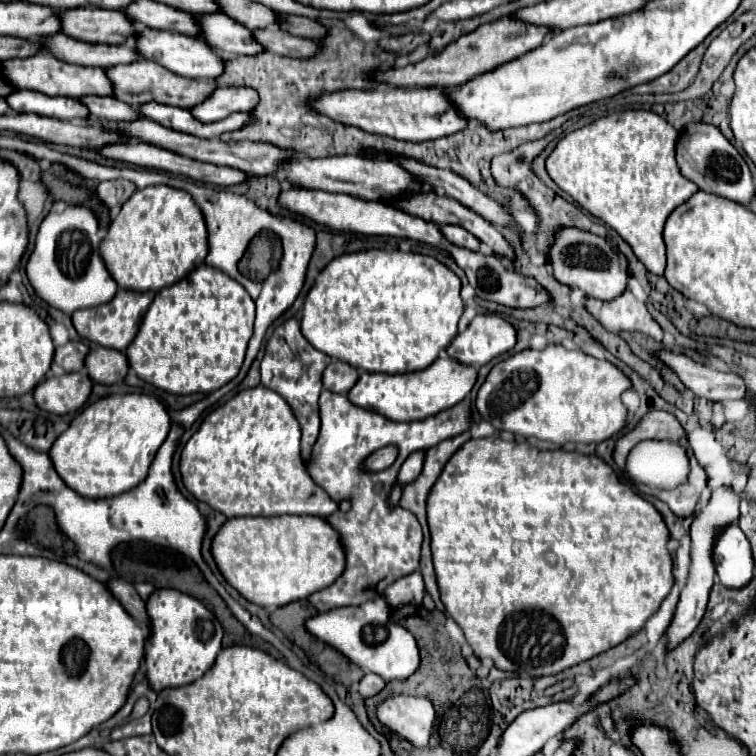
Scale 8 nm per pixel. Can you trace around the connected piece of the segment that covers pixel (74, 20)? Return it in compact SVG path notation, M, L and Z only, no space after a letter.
M78 7L64 9L58 13L62 33L86 43L108 43L118 45L126 43L136 35L130 19L124 13L110 9L94 9L94 7Z

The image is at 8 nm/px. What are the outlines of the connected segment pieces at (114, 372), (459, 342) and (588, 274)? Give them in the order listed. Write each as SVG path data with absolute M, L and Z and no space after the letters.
M96 347L86 355L86 369L94 383L112 385L116 381L122 381L128 371L128 359L124 353L116 349Z
M476 315L466 331L454 337L448 355L462 365L480 369L514 345L516 329L508 321L498 315Z
M558 227L554 231L554 239L548 249L548 263L552 267L556 281L568 287L578 287L586 293L586 297L592 299L612 301L620 297L626 289L626 281L628 281L626 257L618 251L616 245L612 245L608 239L602 239L594 233L582 229Z

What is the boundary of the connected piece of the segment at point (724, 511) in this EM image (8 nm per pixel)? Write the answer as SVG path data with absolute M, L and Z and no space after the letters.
M722 487L722 489L714 491L708 505L692 521L692 525L690 525L690 537L692 537L690 577L688 577L684 589L682 589L680 601L676 605L674 619L672 619L670 629L668 629L668 649L676 647L680 641L684 641L698 627L698 623L702 621L702 615L704 615L706 603L708 603L708 595L710 595L710 589L714 585L714 575L716 575L714 573L714 563L712 563L712 547L714 547L712 539L716 537L716 531L722 529L722 525L736 523L738 517L740 517L740 497L730 487Z

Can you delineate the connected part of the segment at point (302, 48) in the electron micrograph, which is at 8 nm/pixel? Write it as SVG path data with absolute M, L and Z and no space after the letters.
M266 27L266 29L252 29L254 41L262 45L264 51L286 55L286 57L310 57L314 53L314 41L290 35L280 27Z

